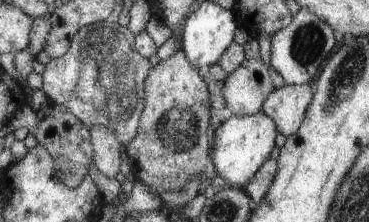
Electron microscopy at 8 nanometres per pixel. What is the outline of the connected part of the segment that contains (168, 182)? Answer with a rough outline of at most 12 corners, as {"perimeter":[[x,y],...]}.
{"perimeter":[[179,49],[144,83],[126,145],[149,193],[217,176],[209,91]]}

